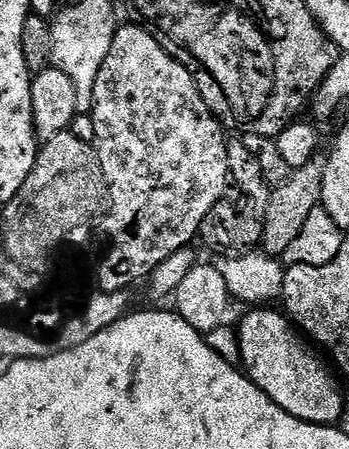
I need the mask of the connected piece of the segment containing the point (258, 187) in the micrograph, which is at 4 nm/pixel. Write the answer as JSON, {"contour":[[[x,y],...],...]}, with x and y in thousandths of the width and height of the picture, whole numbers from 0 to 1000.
{"contour":[[[711,343],[691,347],[670,345],[662,356],[662,401],[673,416],[628,450],[616,450],[616,459],[605,459],[605,477],[593,477],[576,497],[573,541],[587,541],[610,559],[613,572],[691,570],[728,559],[748,539],[777,414],[754,396],[742,352]]]}

